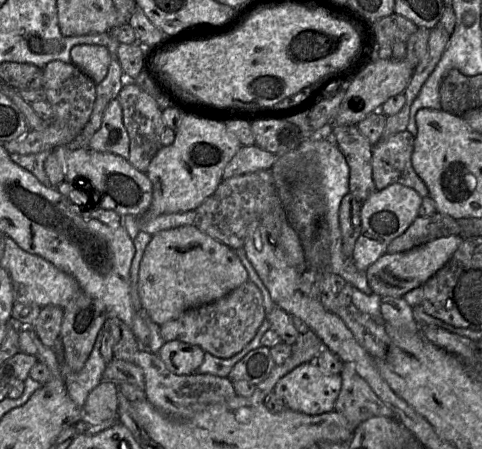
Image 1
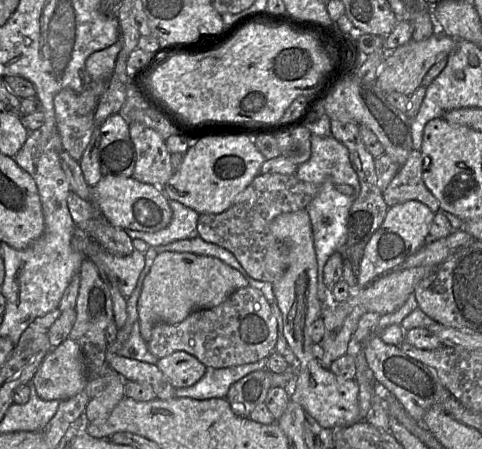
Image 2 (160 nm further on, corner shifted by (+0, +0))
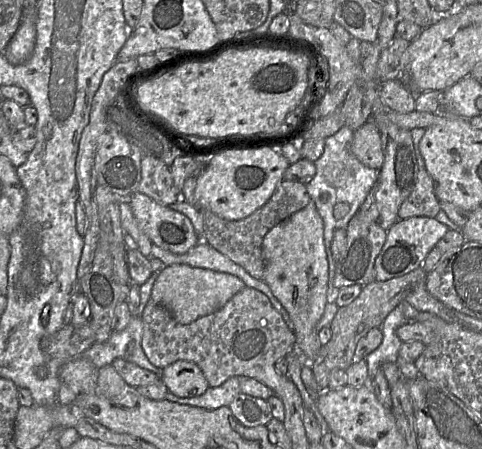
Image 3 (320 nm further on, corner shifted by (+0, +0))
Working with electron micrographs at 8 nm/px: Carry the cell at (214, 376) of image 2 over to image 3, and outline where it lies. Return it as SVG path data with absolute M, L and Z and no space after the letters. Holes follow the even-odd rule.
M232 376L220 386L209 386L206 391L200 396L178 397L168 391L165 398L172 402L197 406L207 410L214 410L222 406L229 406L234 397L239 393L239 377Z

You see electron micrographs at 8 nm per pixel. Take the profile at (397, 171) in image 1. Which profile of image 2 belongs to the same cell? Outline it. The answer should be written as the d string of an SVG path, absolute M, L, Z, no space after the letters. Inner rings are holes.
M413 149L406 162L382 192L386 205L392 207L409 200L416 200L425 204L434 213L438 212L440 210L439 202L425 186L422 173L422 152Z

